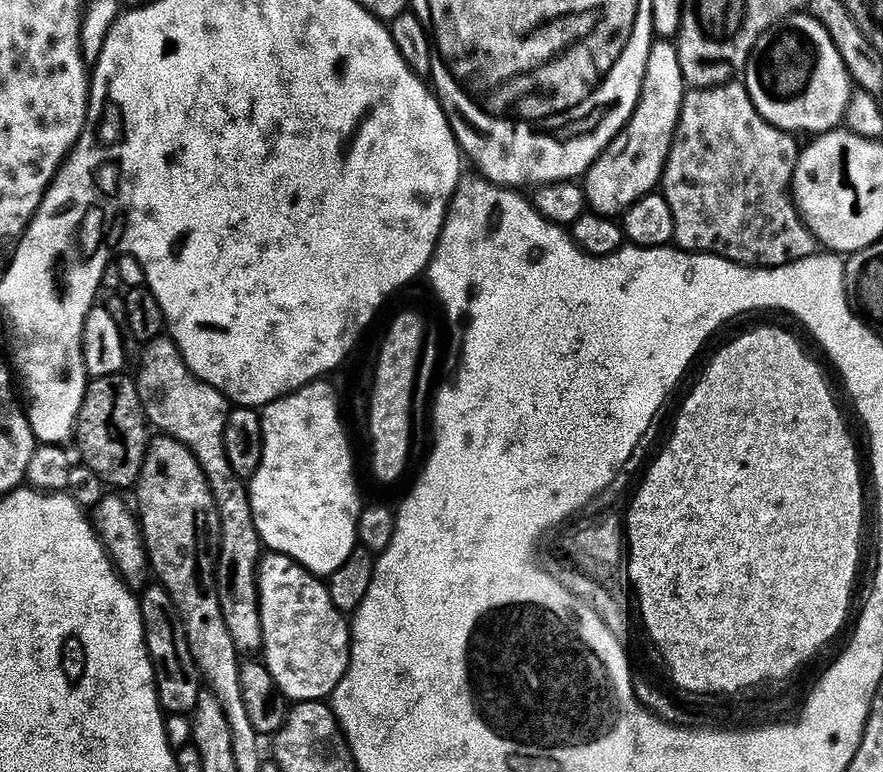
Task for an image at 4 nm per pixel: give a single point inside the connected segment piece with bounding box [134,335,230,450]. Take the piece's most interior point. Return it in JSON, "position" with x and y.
{"position":[184,407]}

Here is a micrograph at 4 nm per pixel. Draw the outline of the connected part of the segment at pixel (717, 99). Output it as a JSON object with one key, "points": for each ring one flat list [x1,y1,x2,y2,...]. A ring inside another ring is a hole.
{"points":[[743,83,720,84,717,88,696,88,685,91,684,105,680,111,680,121,676,127,676,136,672,139,672,149,668,155,668,164,664,168,664,178,662,181,662,195,670,206,674,214,676,223,675,243,686,252,711,252,713,256,724,256,736,264,744,264,747,268,777,268,792,264,802,258,810,258,817,255,818,241,808,225,804,222,804,217,800,215,800,210,796,206,794,199,794,181,796,178,796,163,800,160,802,151,801,145,796,145,797,137,790,132,784,132,771,120,764,120,762,114,754,106,747,88]]}

